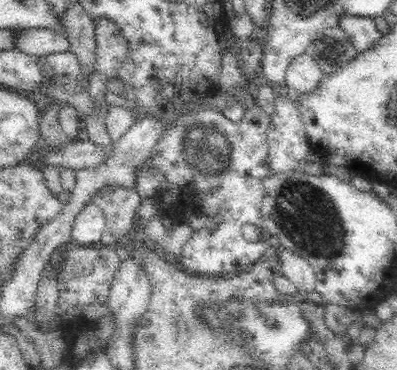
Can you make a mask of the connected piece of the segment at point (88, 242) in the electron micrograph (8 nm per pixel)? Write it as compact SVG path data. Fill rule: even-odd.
M92 202L74 219L71 228L73 244L83 246L99 245L101 236L106 232L105 218L99 206Z

